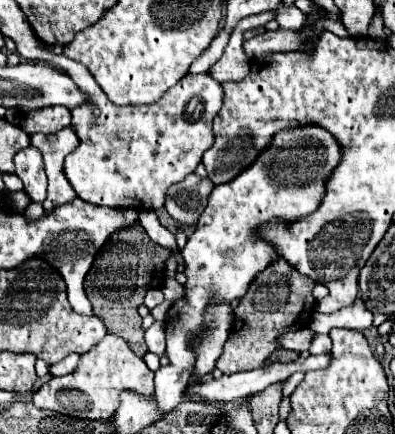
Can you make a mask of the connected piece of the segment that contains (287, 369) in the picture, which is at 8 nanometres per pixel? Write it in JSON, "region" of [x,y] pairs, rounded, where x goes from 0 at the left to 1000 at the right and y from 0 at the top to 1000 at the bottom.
{"region":[[[780,820],[780,825],[749,825],[744,834],[704,834],[689,843],[628,853],[628,857],[597,857],[582,866],[562,866],[557,876],[522,876],[506,885],[491,885],[486,899],[496,899],[522,922],[552,922],[552,926],[587,926],[608,922],[628,908],[658,908],[668,894],[699,880],[719,880],[744,857],[785,857],[810,853],[835,839],[835,820]]]}

